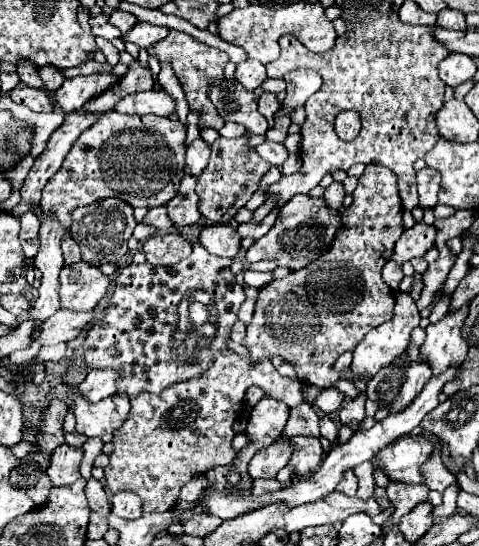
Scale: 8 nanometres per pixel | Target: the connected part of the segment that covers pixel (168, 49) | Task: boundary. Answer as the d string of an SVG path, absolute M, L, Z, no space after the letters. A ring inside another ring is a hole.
M170 29L168 37L164 37L160 43L154 43L150 49L148 49L148 55L156 55L160 63L170 63L178 81L182 83L182 89L188 97L188 103L190 103L190 111L196 111L198 113L198 125L200 129L216 129L220 131L222 125L224 125L224 119L220 117L218 109L210 103L210 97L208 97L208 89L212 83L222 83L224 81L224 67L228 63L228 55L220 49L214 49L198 39L194 39L190 33L184 33L184 31L176 31L176 29Z

